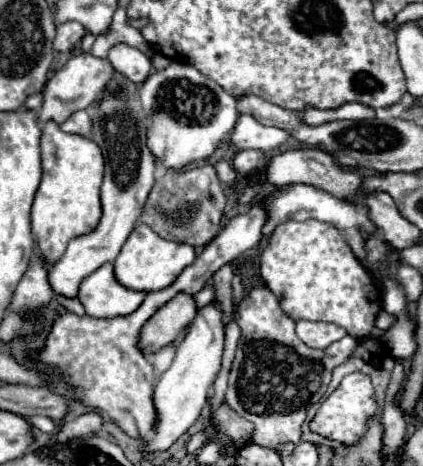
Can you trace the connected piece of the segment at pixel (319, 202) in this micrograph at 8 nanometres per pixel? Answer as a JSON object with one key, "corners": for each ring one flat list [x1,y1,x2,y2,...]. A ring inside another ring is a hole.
{"corners":[[293,184,291,188,287,190,279,190,271,196,265,198,263,206,267,208,267,214,269,214,269,220,267,224,263,226,263,236,267,238,277,224,285,222,285,220,307,220,307,218,313,218,313,220,319,220,319,222,329,222,333,224,345,238,345,242,351,246,353,254,359,258,359,260,365,260,367,256,367,250,365,250,365,240,371,236,371,234,377,234,377,226,371,222,369,218,369,208,363,206,363,204,355,204,353,200,341,200,341,198,335,198,333,194,321,190,321,188,315,188,315,186,309,186,309,184]]}

